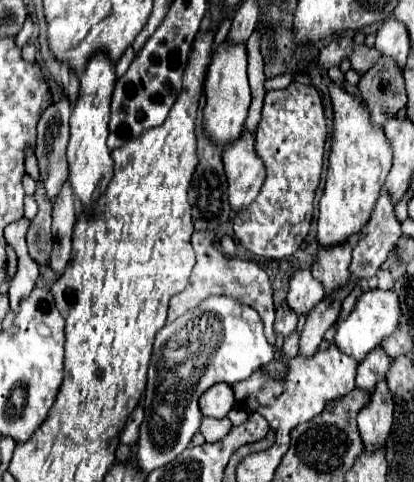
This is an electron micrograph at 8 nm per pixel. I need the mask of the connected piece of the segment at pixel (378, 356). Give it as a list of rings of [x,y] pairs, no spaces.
[[[382,346],[374,348],[374,352],[370,352],[370,356],[366,356],[366,360],[362,360],[362,364],[358,364],[356,386],[372,392],[376,382],[386,376],[390,362],[392,360],[386,356],[386,352],[382,352]]]

